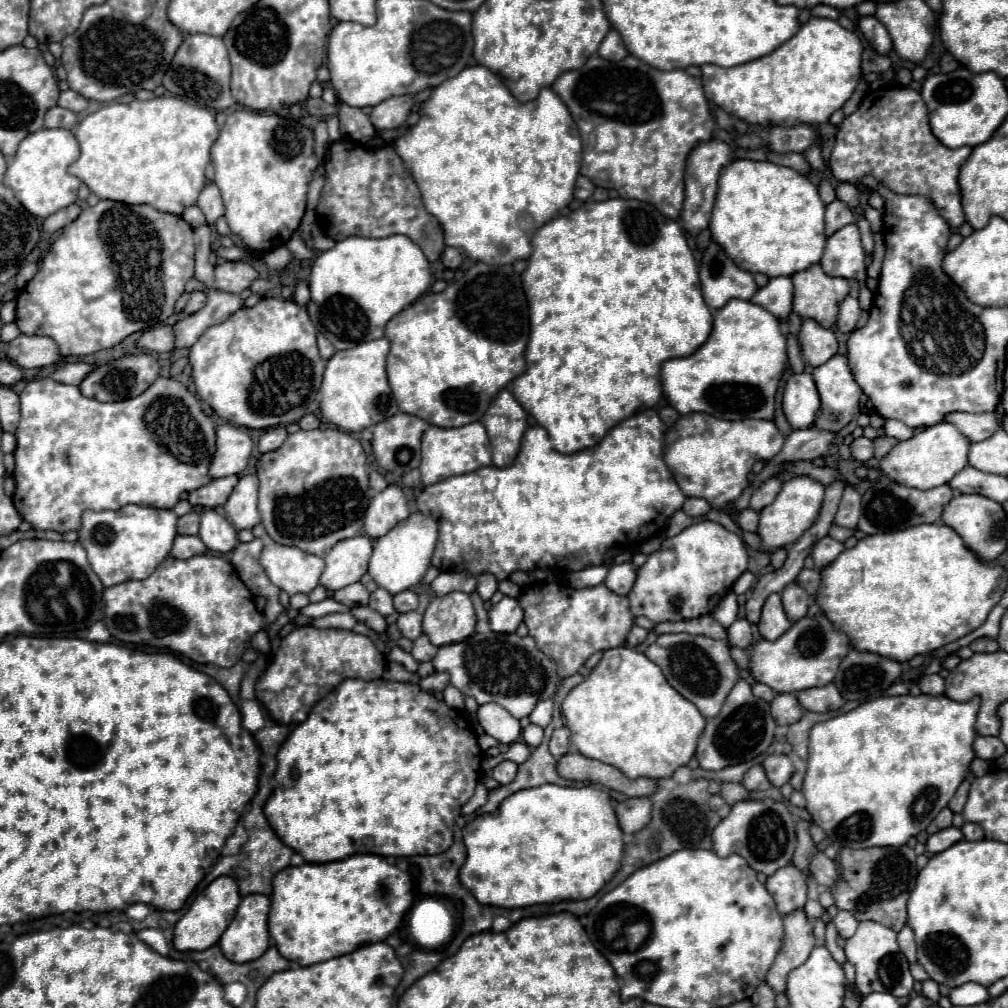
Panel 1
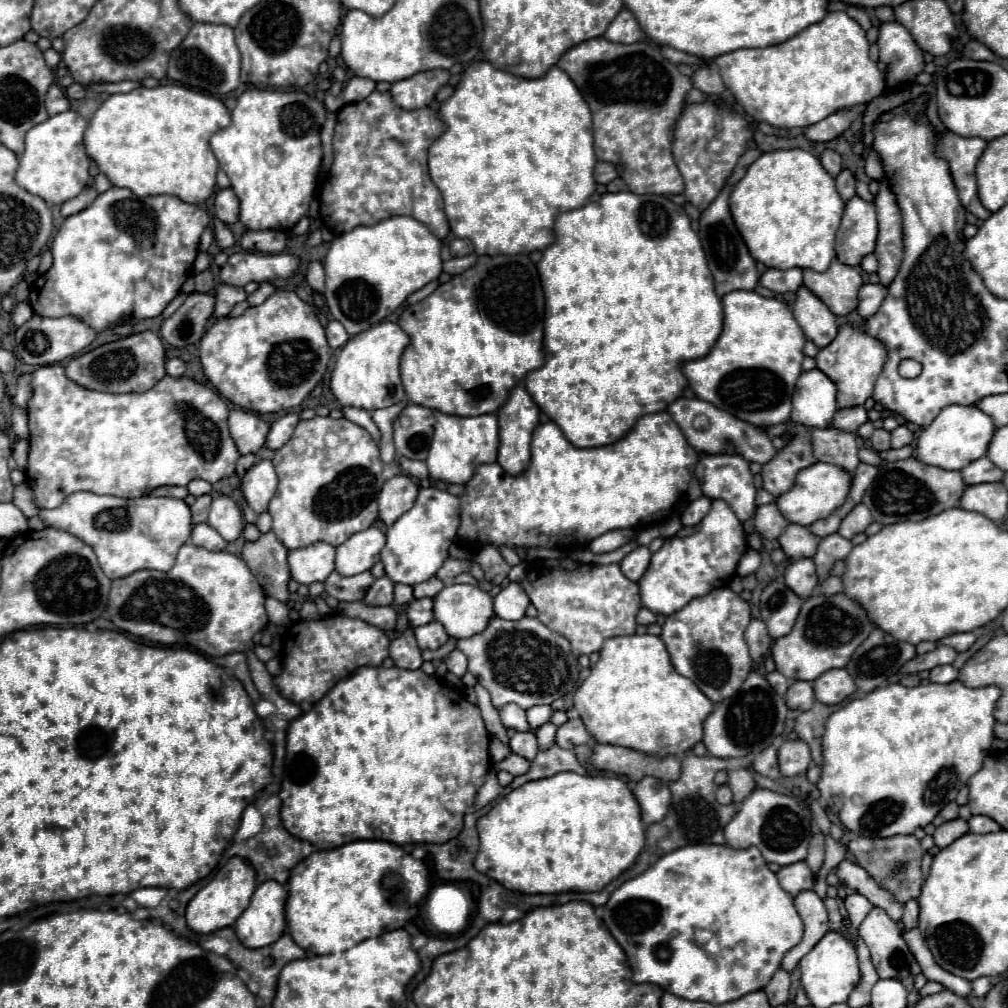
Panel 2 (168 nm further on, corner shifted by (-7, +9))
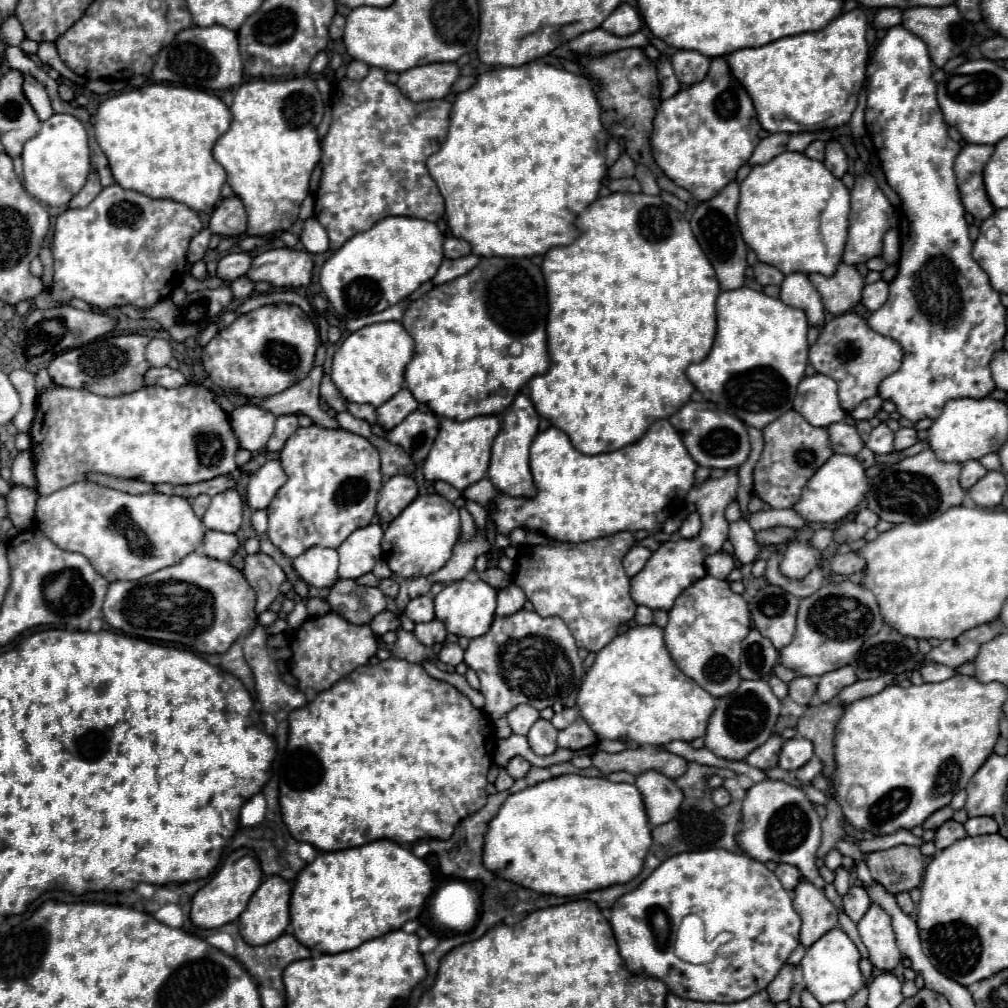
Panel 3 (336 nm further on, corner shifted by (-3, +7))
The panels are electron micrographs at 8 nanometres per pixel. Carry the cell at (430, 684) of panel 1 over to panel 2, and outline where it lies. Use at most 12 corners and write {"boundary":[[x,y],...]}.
{"boundary":[[453,649],[445,665],[457,677],[467,671],[467,657]]}

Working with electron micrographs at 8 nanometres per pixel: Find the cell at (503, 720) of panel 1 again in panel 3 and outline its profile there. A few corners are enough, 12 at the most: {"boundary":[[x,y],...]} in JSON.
{"boundary":[[517,705],[507,713],[509,727],[527,735],[539,711],[531,705]]}

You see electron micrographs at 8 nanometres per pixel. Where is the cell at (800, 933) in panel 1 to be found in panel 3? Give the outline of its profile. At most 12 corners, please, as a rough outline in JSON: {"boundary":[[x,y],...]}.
{"boundary":[[809,881],[795,887],[803,919],[801,945],[813,945],[837,925],[837,909]]}

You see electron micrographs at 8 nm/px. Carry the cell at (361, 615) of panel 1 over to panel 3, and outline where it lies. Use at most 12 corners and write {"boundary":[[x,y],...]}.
{"boundary":[[391,611],[375,615],[369,625],[375,635],[399,629],[399,617]]}

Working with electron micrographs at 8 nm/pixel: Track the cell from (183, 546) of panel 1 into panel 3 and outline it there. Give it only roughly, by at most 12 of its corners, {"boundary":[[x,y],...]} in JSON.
{"boundary":[[205,531],[203,553],[229,561],[239,541],[231,533]]}

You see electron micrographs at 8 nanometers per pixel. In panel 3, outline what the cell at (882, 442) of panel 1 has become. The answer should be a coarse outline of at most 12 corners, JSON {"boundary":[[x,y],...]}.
{"boundary":[[901,427],[895,433],[895,451],[917,443],[915,429]]}

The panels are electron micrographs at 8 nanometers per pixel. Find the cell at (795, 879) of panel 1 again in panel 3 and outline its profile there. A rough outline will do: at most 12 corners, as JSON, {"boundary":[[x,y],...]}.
{"boundary":[[779,863],[775,875],[787,891],[793,891],[801,881],[795,865]]}

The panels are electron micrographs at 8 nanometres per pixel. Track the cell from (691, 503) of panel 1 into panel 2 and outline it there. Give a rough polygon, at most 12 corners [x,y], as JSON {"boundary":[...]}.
{"boundary":[[695,499],[683,513],[685,527],[707,515],[711,499]]}

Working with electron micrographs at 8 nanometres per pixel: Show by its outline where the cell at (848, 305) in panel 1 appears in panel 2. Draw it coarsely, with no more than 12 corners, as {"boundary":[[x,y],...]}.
{"boundary":[[863,285],[857,311],[871,317],[887,297],[887,287]]}

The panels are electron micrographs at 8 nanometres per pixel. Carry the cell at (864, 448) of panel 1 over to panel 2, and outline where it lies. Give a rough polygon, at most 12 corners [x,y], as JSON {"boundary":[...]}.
{"boundary":[[875,429],[871,447],[877,451],[891,449],[891,435],[885,429]]}

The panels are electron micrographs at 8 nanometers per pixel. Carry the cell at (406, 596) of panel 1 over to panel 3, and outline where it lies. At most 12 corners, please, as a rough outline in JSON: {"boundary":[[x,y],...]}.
{"boundary":[[395,577],[383,579],[379,587],[387,597],[395,599],[399,581]]}

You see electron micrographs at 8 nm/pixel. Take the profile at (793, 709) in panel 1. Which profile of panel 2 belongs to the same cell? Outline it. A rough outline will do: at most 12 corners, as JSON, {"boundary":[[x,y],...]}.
{"boundary":[[793,681],[785,693],[789,709],[813,707],[813,685]]}

